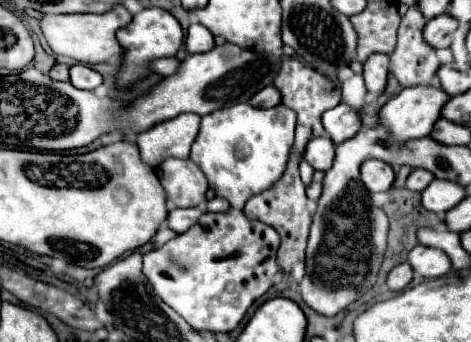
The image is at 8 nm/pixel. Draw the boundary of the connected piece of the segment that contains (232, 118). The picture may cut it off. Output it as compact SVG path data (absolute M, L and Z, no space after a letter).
M237 103L201 119L191 159L207 175L209 185L219 197L225 197L231 207L243 209L249 197L265 191L283 175L293 147L293 133L295 113L287 107L277 105L273 109L257 109L249 103Z

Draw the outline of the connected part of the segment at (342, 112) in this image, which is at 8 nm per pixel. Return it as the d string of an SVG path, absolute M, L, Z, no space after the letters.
M339 103L337 107L323 113L323 127L325 127L327 135L331 137L331 141L335 145L339 145L339 143L351 139L353 135L357 135L359 127L361 127L361 117L349 105Z

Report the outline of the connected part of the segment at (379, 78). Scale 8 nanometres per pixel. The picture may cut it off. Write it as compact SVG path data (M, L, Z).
M373 53L363 63L363 77L367 91L381 95L387 85L387 73L389 73L389 57L381 53Z

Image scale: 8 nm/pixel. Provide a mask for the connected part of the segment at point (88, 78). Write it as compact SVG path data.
M75 65L69 69L69 73L71 73L71 85L77 89L97 89L103 81L103 77L97 71L89 69L87 65Z

